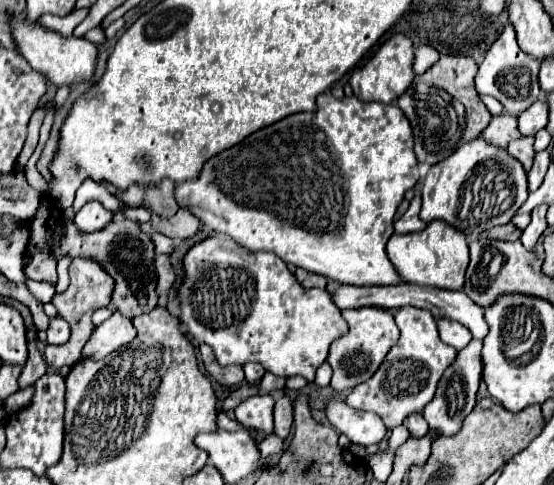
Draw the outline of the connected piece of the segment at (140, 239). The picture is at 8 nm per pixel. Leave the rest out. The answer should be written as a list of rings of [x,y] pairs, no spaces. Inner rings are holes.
[[[66,217],[60,219],[54,235],[48,239],[52,255],[56,259],[64,257],[66,253],[76,259],[76,257],[86,257],[86,259],[96,259],[106,273],[114,279],[114,305],[116,309],[126,315],[126,317],[136,317],[142,313],[148,313],[156,307],[158,295],[156,295],[156,269],[154,269],[154,241],[148,233],[140,229],[138,221],[130,219],[112,219],[104,229],[94,231],[94,233],[80,233],[72,221]]]

